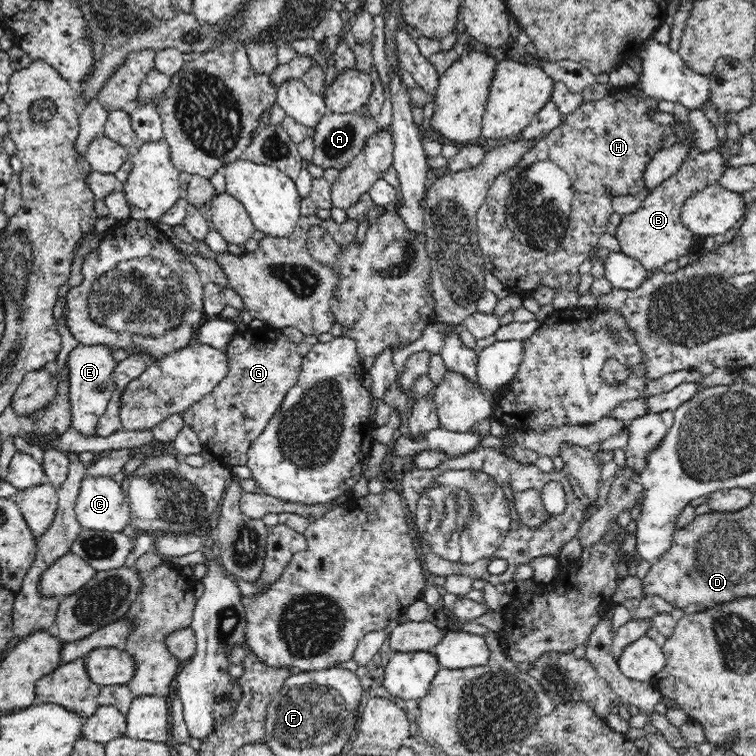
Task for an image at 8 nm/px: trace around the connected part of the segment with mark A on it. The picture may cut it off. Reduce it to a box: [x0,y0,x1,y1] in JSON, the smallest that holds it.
[311,113,378,171]

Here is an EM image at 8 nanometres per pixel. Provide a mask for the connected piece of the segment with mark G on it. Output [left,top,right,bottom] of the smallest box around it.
[182,323,303,468]

